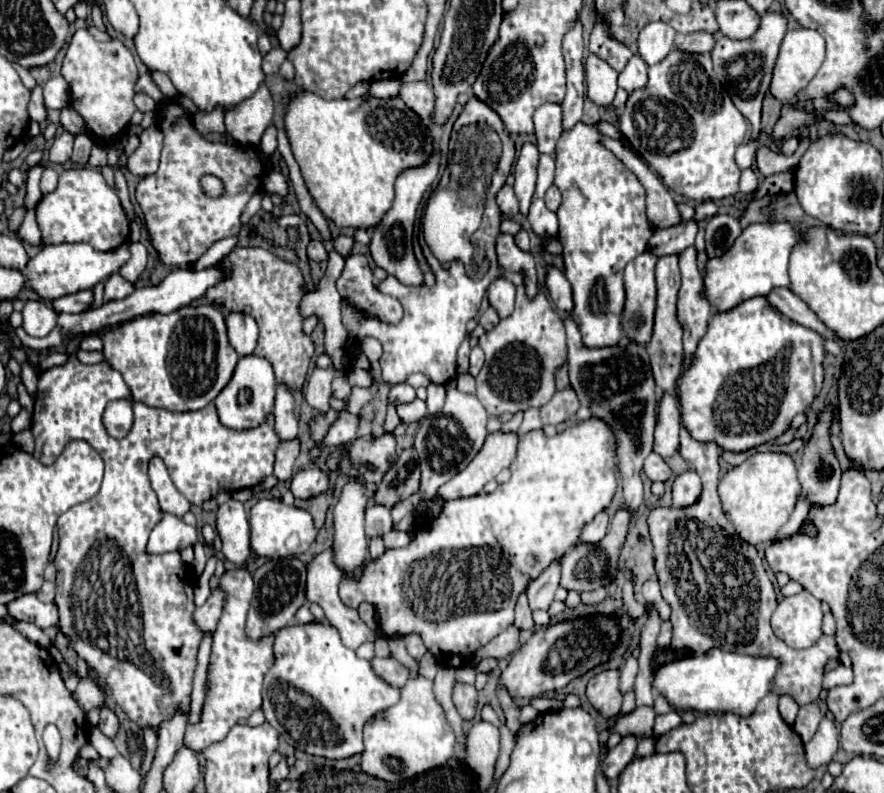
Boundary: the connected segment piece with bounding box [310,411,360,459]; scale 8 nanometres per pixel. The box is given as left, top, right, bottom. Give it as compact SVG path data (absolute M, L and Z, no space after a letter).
M342 411L340 419L330 427L328 435L324 437L324 441L310 451L310 459L316 459L318 457L320 447L326 447L326 445L342 445L342 443L348 443L348 441L356 439L358 423L360 423L360 419L356 415L350 415L348 411Z

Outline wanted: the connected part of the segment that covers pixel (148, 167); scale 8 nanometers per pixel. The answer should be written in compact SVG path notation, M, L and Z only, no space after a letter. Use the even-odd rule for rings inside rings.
M158 125L148 127L140 135L140 147L128 157L128 165L126 165L132 175L146 177L146 175L156 173L160 151L162 151L162 139L164 135L160 133Z

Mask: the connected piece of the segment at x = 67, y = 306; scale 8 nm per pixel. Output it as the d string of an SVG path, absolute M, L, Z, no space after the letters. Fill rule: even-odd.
M84 291L84 293L72 293L68 297L60 297L54 301L54 309L56 313L82 313L86 311L94 301L94 293L92 291Z

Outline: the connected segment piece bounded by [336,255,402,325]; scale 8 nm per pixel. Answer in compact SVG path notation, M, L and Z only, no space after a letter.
M350 255L336 281L336 287L352 307L360 313L378 317L384 323L396 323L402 317L402 305L394 297L382 295L374 285L374 275L364 255Z

